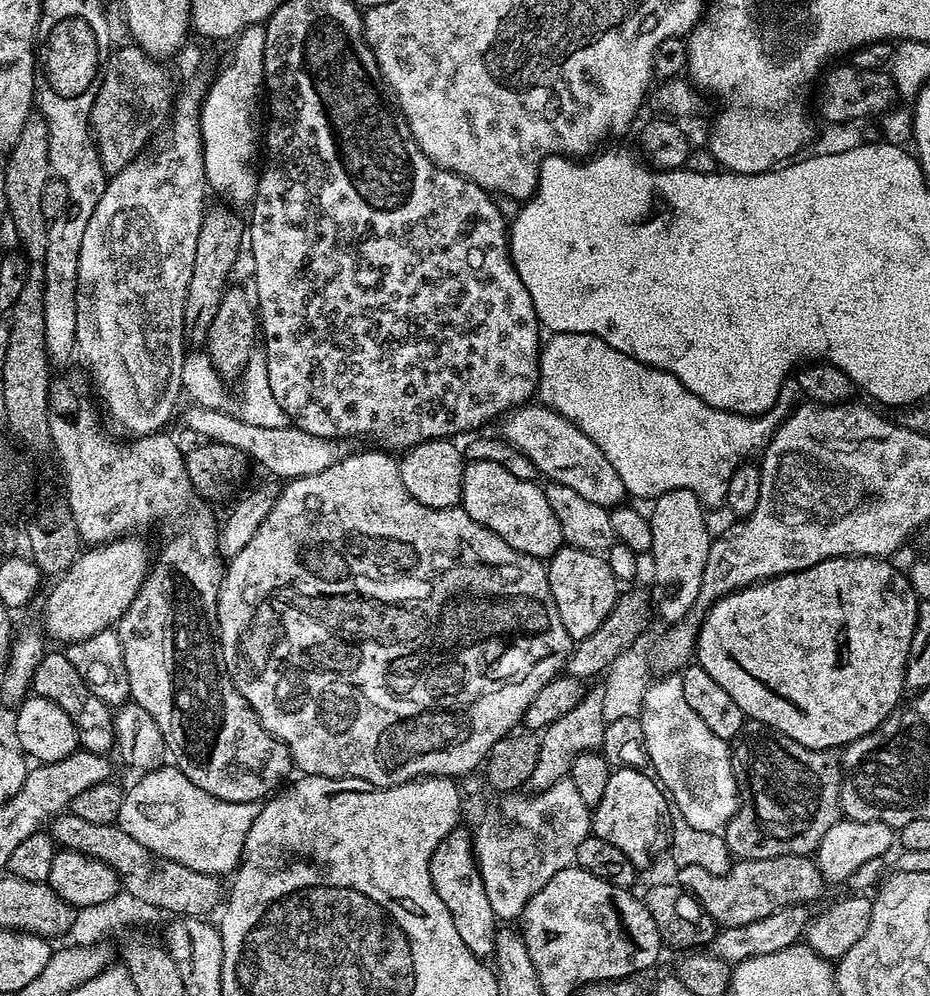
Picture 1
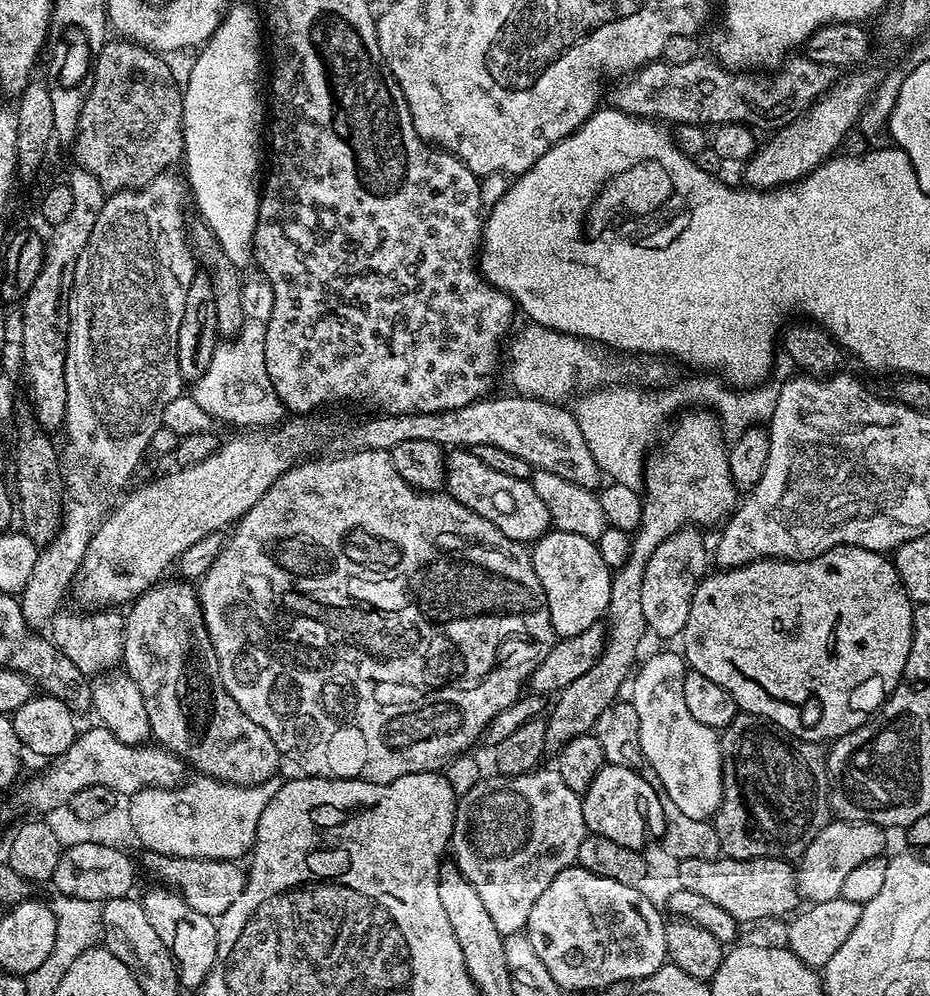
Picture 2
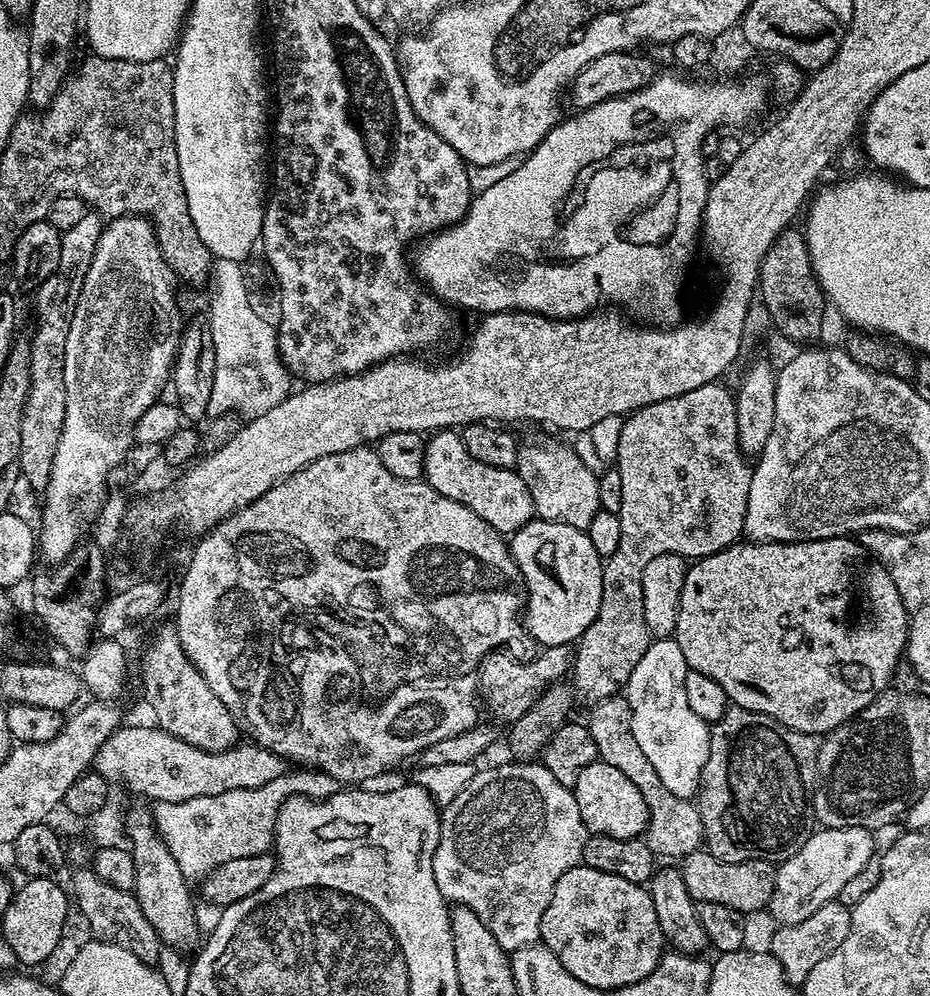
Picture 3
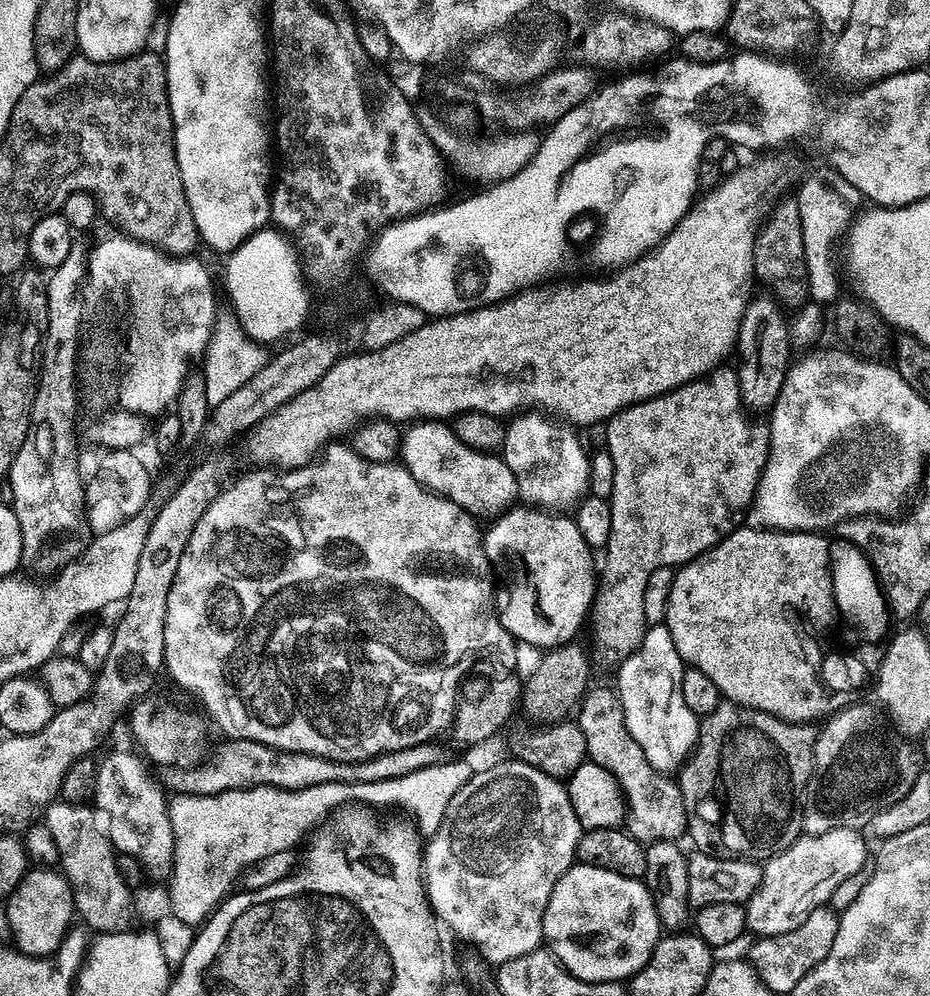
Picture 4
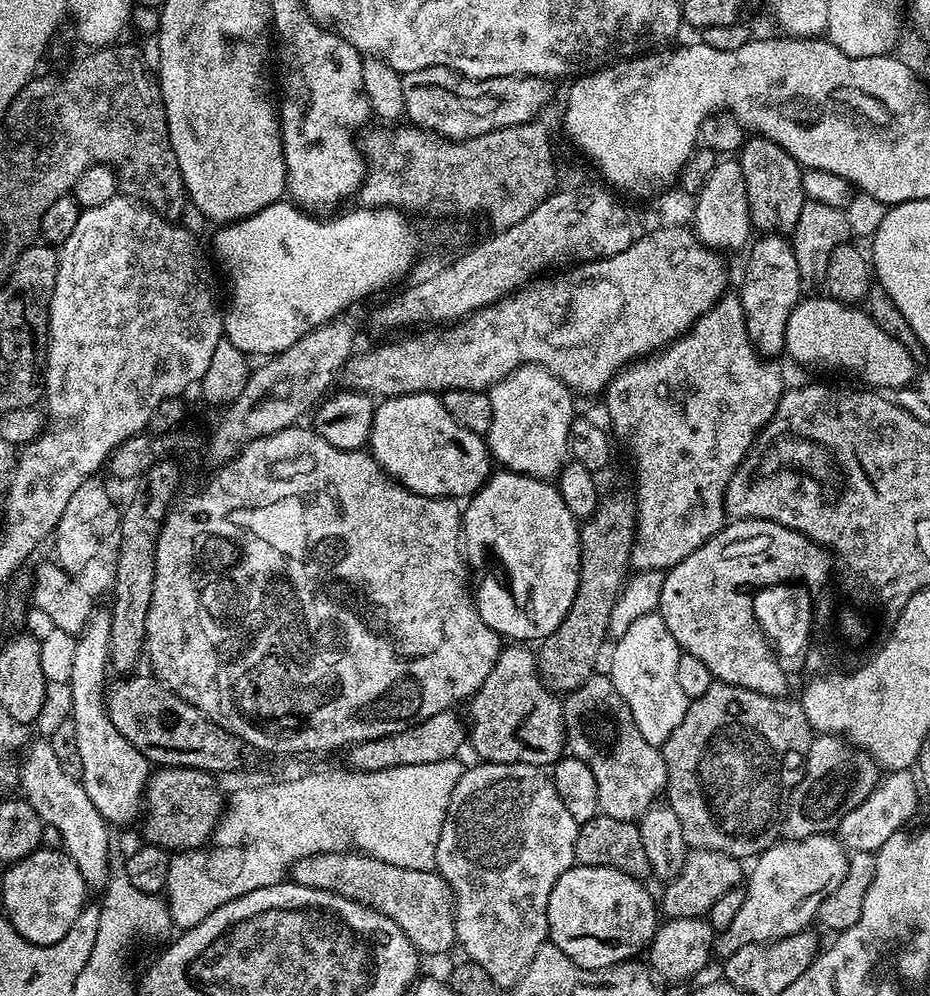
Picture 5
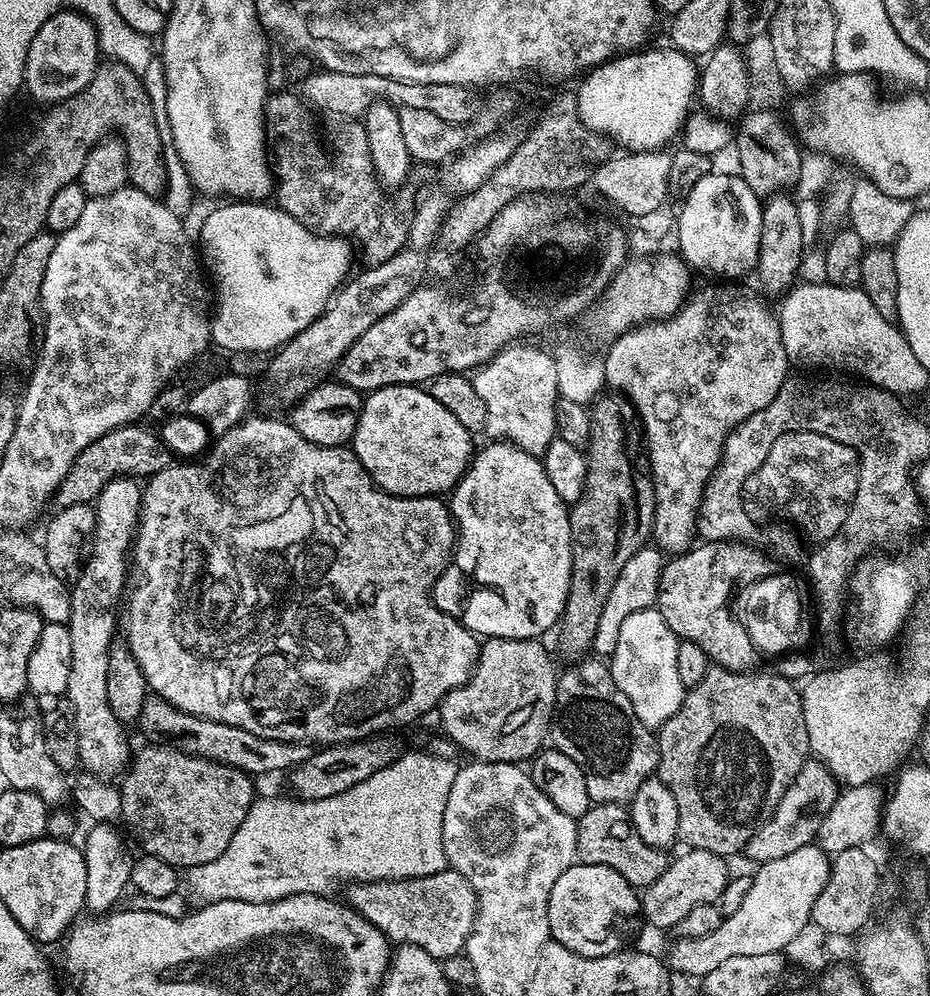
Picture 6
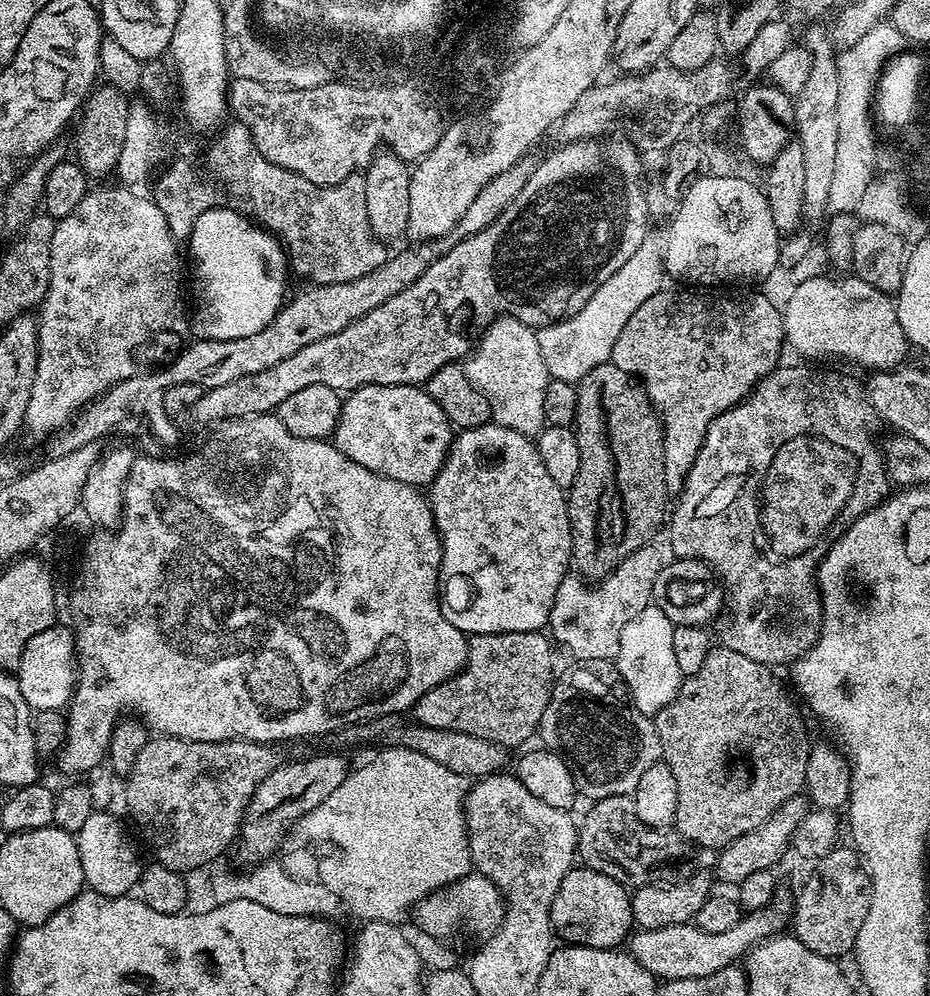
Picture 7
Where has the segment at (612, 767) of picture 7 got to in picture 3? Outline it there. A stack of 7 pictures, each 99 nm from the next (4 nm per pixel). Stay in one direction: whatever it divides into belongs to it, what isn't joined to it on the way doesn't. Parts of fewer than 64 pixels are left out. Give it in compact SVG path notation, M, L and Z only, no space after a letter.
M617 694L605 700L595 701L591 708L592 713L589 714L588 720L586 719L586 727L590 730L590 738L594 738L597 757L610 762L610 766L622 770L622 774L626 774L626 778L630 778L630 782L634 782L634 786L642 792L642 798L646 800L648 826L644 829L642 839L650 846L653 856L683 858L691 852L701 851L704 843L704 831L699 807L692 800L683 800L670 794L670 790L666 790L666 786L662 786L658 773L654 771L654 766L650 766L650 758L646 758L646 754L642 754L642 750L634 738L632 711L628 705L627 695Z

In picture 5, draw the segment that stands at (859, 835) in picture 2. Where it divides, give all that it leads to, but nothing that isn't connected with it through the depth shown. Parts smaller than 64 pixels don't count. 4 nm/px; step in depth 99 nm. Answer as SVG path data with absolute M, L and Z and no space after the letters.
M832 834L801 840L781 839L755 857L752 873L747 873L742 910L734 922L716 937L714 952L723 958L747 944L768 944L795 932L805 931L816 920L818 906L846 878L849 853Z

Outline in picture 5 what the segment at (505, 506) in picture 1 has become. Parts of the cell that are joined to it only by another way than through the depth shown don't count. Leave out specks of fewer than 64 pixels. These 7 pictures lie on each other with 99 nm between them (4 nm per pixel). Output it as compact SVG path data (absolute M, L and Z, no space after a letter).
M434 392L389 396L376 405L370 455L397 484L423 496L471 498L494 471L485 437L458 426Z

